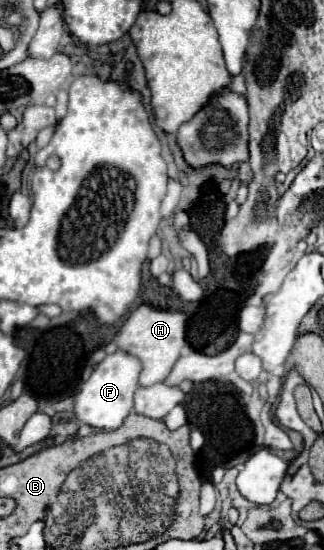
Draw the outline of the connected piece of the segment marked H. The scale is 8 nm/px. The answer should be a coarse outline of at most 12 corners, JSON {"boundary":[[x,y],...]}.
{"boundary":[[143,303],[115,337],[141,359],[143,387],[163,381],[185,345],[181,311]]}

